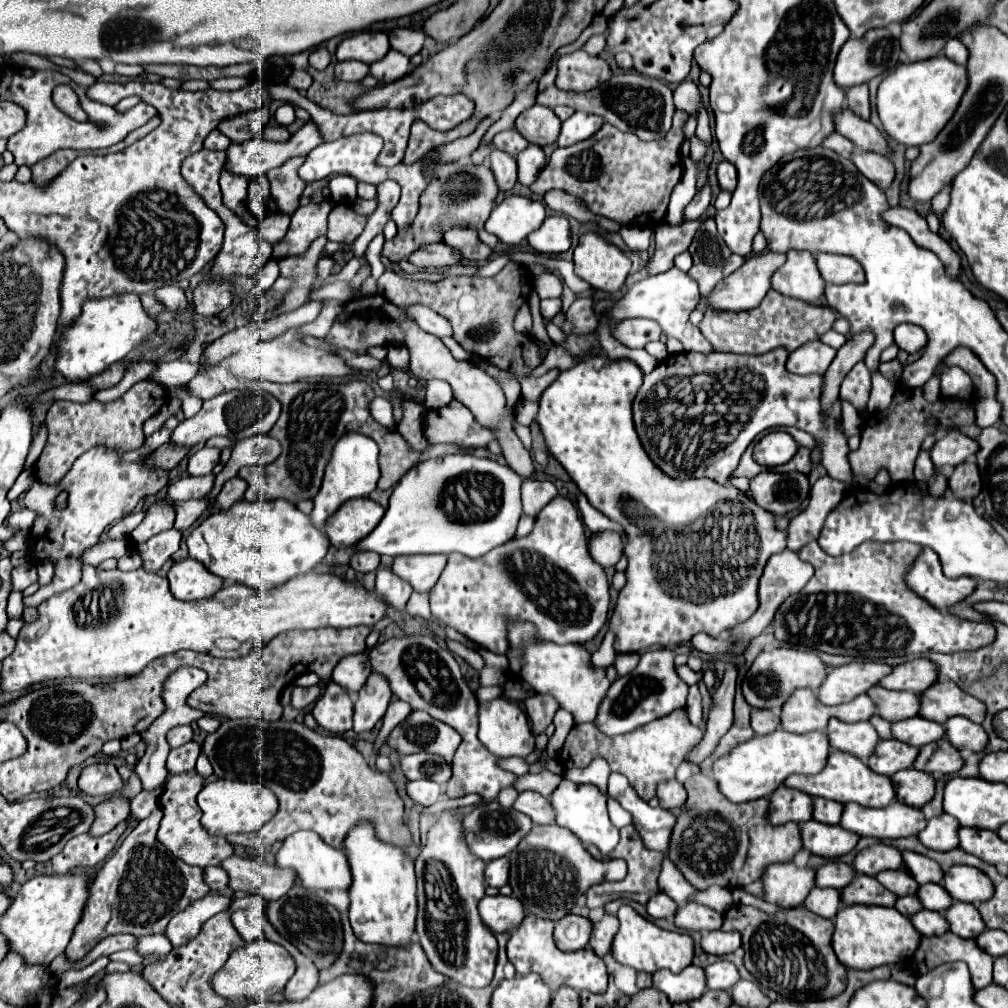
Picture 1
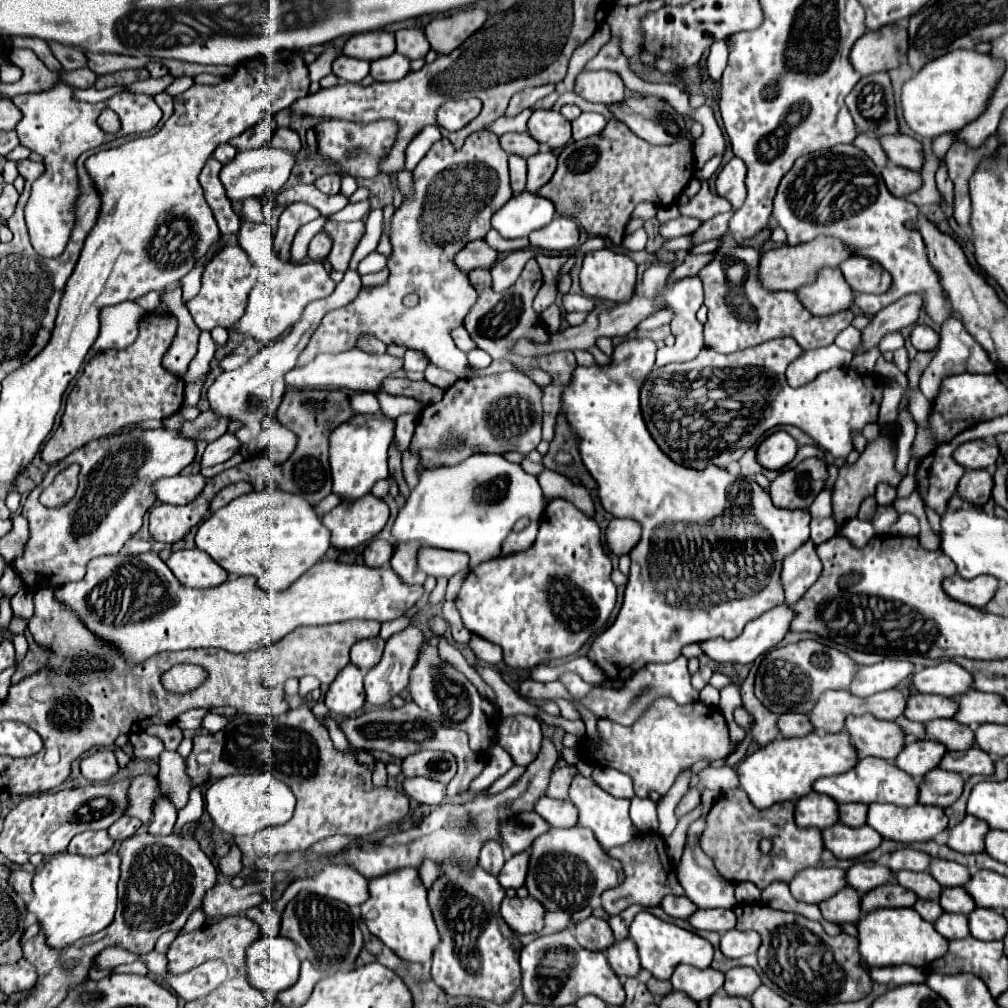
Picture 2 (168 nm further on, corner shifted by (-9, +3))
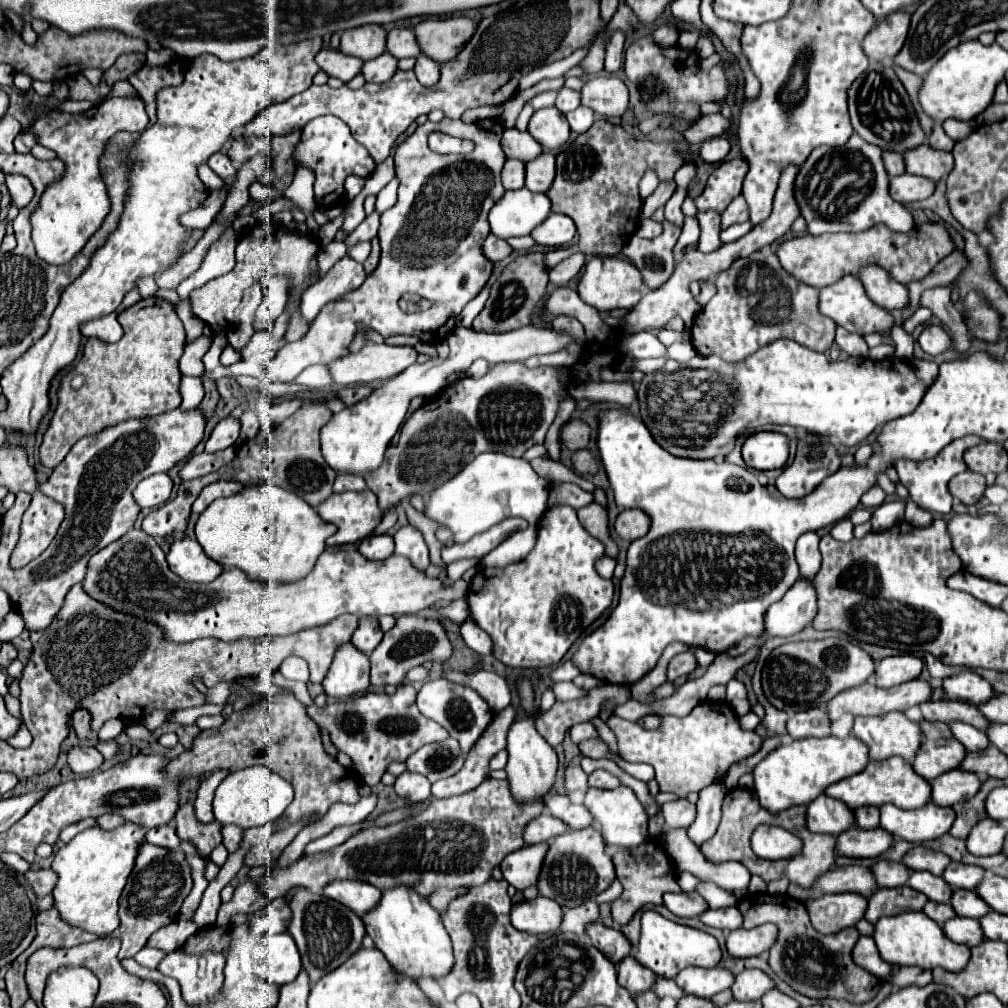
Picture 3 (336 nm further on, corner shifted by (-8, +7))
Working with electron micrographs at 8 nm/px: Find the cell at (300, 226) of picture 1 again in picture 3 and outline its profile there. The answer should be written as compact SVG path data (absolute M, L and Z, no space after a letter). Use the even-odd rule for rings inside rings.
M254 225L246 235L240 237L240 241L236 245L236 267L230 273L216 277L216 279L208 281L206 285L202 285L200 289L192 291L192 295L190 295L192 313L206 325L218 325L222 331L226 331L234 323L234 315L242 307L246 289L250 289L256 281L266 281L268 277L274 277L274 275L286 275L286 277L290 277L290 285L288 285L290 321L288 321L284 339L286 339L286 343L298 341L306 335L308 325L304 325L306 321L300 317L300 297L292 297L292 291L296 287L300 287L310 275L318 277L318 263L316 263L318 251L320 251L320 245L314 237L294 235L288 231L278 233L274 239L260 241L260 229L256 229L256 225Z

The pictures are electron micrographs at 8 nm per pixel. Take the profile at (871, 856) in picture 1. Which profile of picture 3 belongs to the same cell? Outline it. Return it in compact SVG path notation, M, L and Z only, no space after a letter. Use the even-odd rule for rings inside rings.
M922 845L910 849L904 857L904 865L912 871L930 871L934 875L942 875L944 869L952 863L952 859L940 851L926 849Z

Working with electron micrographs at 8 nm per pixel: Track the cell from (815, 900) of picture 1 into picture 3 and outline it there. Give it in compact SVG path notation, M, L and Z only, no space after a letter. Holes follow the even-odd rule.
M858 893L822 895L818 899L806 901L812 927L824 935L838 933L846 927L854 927L864 917L866 907L868 899Z

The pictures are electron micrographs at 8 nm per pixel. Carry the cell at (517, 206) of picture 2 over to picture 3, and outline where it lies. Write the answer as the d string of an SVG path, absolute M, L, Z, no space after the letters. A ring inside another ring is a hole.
M522 187L518 191L506 191L500 201L490 211L490 229L496 237L500 239L510 239L510 237L520 237L520 235L530 235L534 227L538 227L546 217L550 215L550 199L544 193L532 193L530 189Z

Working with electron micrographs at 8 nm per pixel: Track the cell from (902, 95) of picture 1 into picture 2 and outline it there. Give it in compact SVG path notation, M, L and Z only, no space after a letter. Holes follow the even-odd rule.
M951 51L943 57L929 61L919 73L915 73L901 87L901 107L907 125L921 137L935 139L943 133L955 133L963 129L975 115L983 113L993 85L1001 77L1001 65L993 57L975 51Z

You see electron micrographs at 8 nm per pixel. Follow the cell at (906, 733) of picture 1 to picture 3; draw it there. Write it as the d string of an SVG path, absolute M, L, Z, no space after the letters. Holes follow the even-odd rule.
M950 723L950 729L954 733L954 737L968 749L968 751L980 751L980 749L986 749L990 745L988 737L986 737L986 731L980 731L980 729L974 729L972 725L966 725L966 723Z

